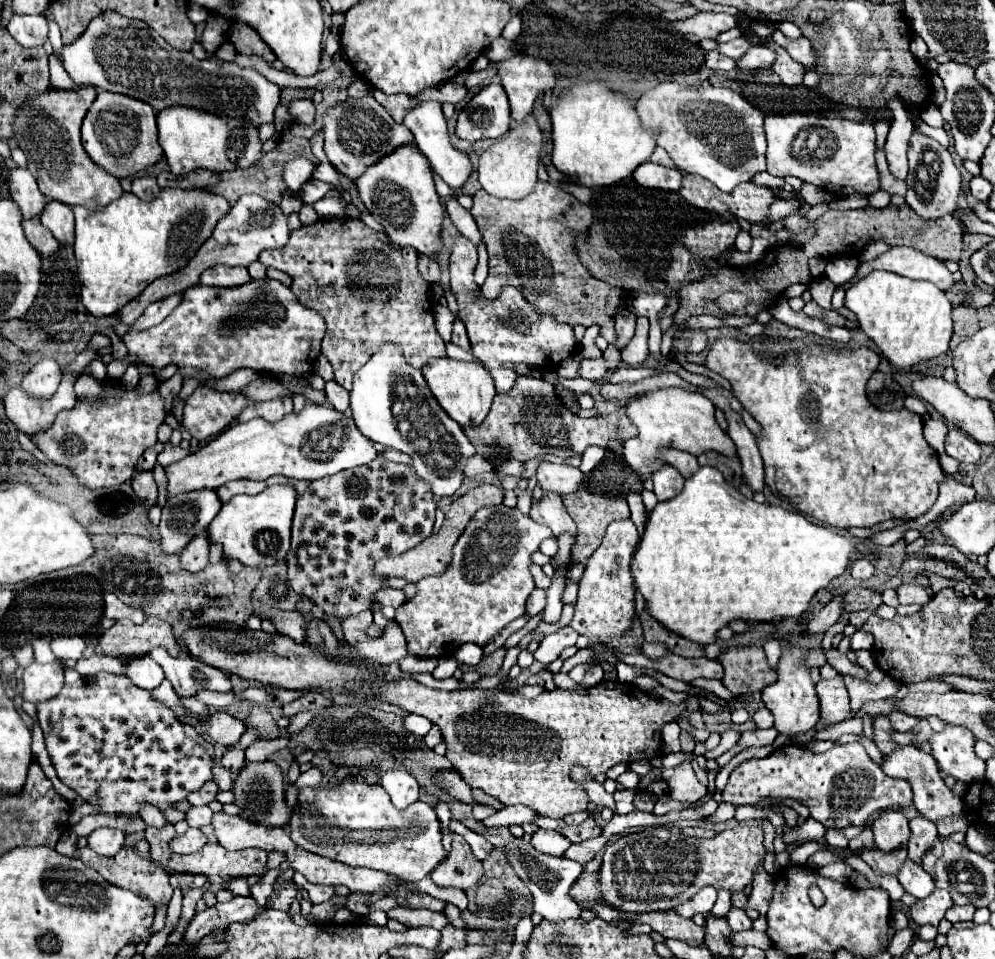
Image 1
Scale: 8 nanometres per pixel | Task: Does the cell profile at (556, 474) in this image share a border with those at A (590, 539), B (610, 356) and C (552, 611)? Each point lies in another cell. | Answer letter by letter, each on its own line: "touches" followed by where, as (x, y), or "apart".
A: touches (572, 493)
B: apart
C: apart

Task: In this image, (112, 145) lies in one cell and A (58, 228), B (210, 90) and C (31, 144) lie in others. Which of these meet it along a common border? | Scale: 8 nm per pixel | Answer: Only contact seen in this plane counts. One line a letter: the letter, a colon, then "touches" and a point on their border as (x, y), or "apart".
A: apart
B: touches (131, 97)
C: touches (83, 145)

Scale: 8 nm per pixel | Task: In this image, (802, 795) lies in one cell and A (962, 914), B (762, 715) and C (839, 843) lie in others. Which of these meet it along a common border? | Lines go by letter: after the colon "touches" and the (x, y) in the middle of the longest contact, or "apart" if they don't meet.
A: apart
B: apart
C: touches (835, 827)

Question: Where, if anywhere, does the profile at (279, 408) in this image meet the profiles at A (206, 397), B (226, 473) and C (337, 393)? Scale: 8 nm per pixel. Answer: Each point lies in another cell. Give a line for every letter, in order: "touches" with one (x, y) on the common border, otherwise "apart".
A: touches (244, 408)
B: touches (264, 419)
C: apart

